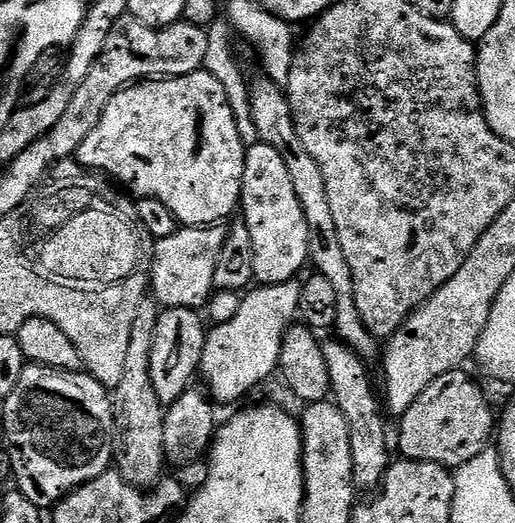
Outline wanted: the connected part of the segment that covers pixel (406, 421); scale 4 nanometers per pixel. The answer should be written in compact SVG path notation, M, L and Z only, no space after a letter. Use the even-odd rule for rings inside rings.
M467 370L451 371L442 373L438 381L431 383L406 409L406 413L399 416L400 423L400 455L405 459L413 459L419 463L437 463L449 469L455 469L463 465L466 461L474 461L478 453L489 450L494 439L494 432L498 427L498 419L492 415L492 407L488 404L488 399L484 396L484 391L467 375Z

